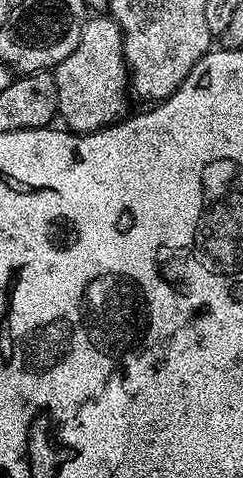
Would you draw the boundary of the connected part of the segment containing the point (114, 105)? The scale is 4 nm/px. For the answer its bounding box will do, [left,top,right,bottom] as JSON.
[53,16,129,134]

